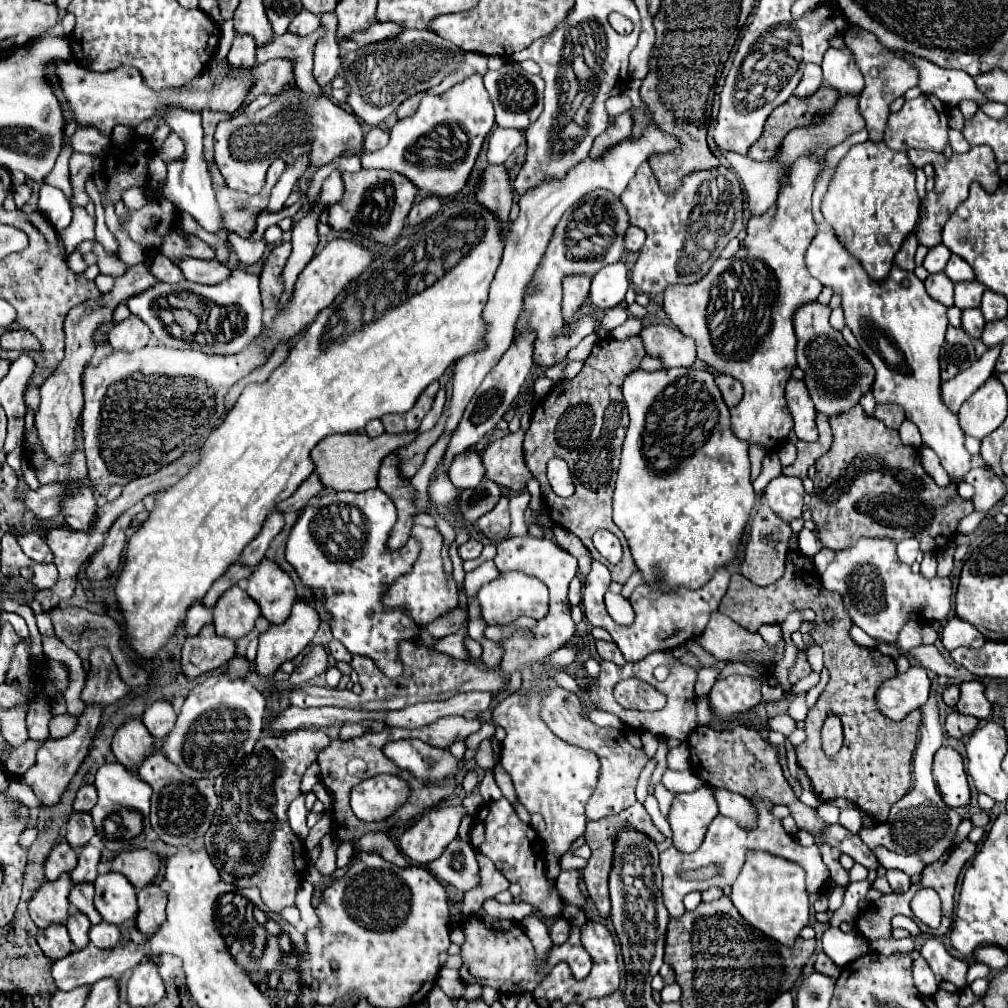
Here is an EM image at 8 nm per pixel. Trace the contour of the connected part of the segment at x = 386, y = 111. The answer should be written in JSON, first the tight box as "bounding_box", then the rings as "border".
{"bounding_box":[340,28,464,126],"border":[[[404,28],[390,40],[366,44],[342,58],[340,74],[344,74],[346,80],[348,104],[360,120],[370,126],[380,126],[406,98],[426,92],[454,74],[464,56],[464,50],[452,48],[452,42],[438,38],[430,30]]]}

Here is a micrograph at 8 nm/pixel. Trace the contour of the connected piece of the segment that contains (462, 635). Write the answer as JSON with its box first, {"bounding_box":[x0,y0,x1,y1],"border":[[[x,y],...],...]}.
{"bounding_box":[434,619,470,660],"border":[[[468,619],[456,634],[442,638],[434,648],[438,648],[438,652],[446,652],[448,656],[452,656],[456,660],[470,660],[470,652],[464,644],[464,640],[468,636]]]}

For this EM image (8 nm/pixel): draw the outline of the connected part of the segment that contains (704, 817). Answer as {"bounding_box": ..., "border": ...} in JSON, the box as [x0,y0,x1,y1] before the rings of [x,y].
{"bounding_box":[668,786,718,852],"border":[[[700,786],[694,792],[678,794],[668,814],[674,832],[674,846],[680,852],[696,852],[714,816],[718,816],[718,802],[710,786]]]}

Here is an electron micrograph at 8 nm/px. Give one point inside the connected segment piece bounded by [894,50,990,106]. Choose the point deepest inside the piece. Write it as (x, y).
(952, 86)

